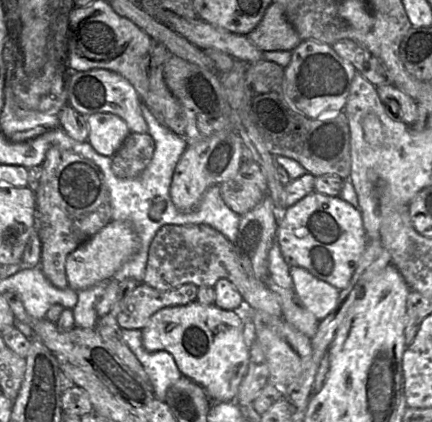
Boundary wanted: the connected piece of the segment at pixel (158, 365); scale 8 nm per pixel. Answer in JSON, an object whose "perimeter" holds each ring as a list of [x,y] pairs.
{"perimeter":[[[122,328],[122,337],[144,367],[154,395],[164,401],[171,385],[183,376],[173,356],[167,351],[146,350],[142,342],[142,329]]]}

